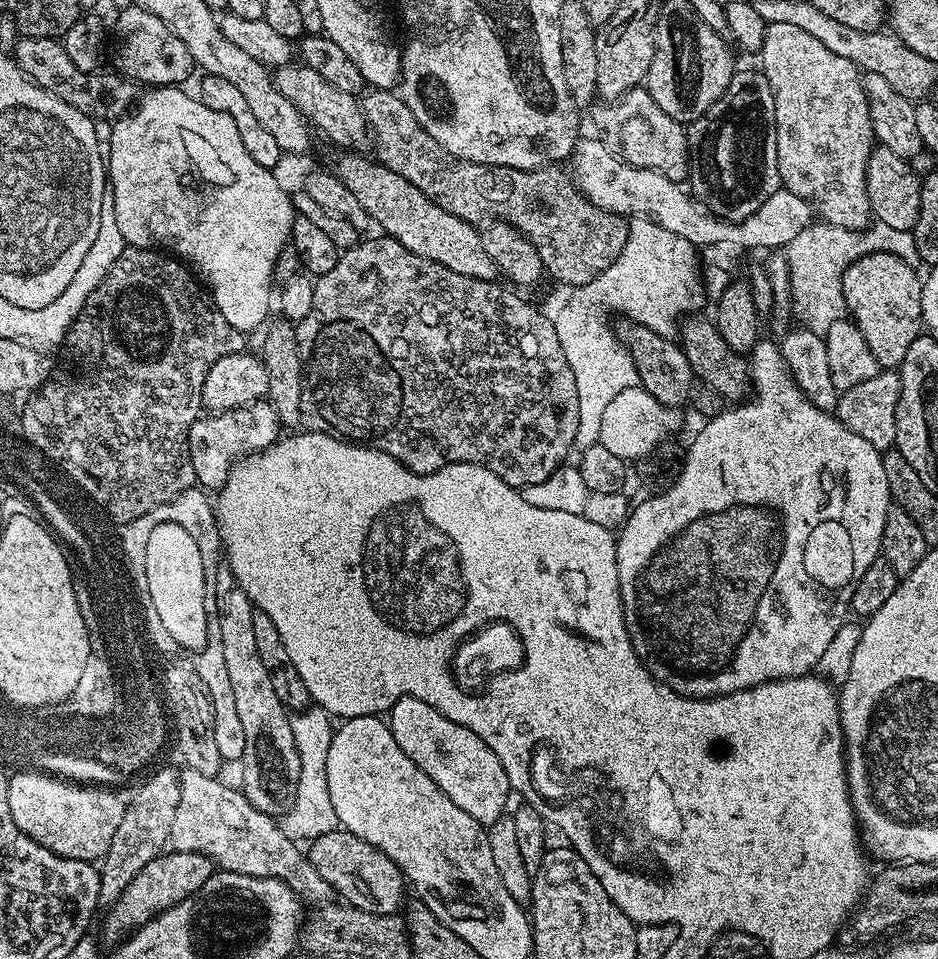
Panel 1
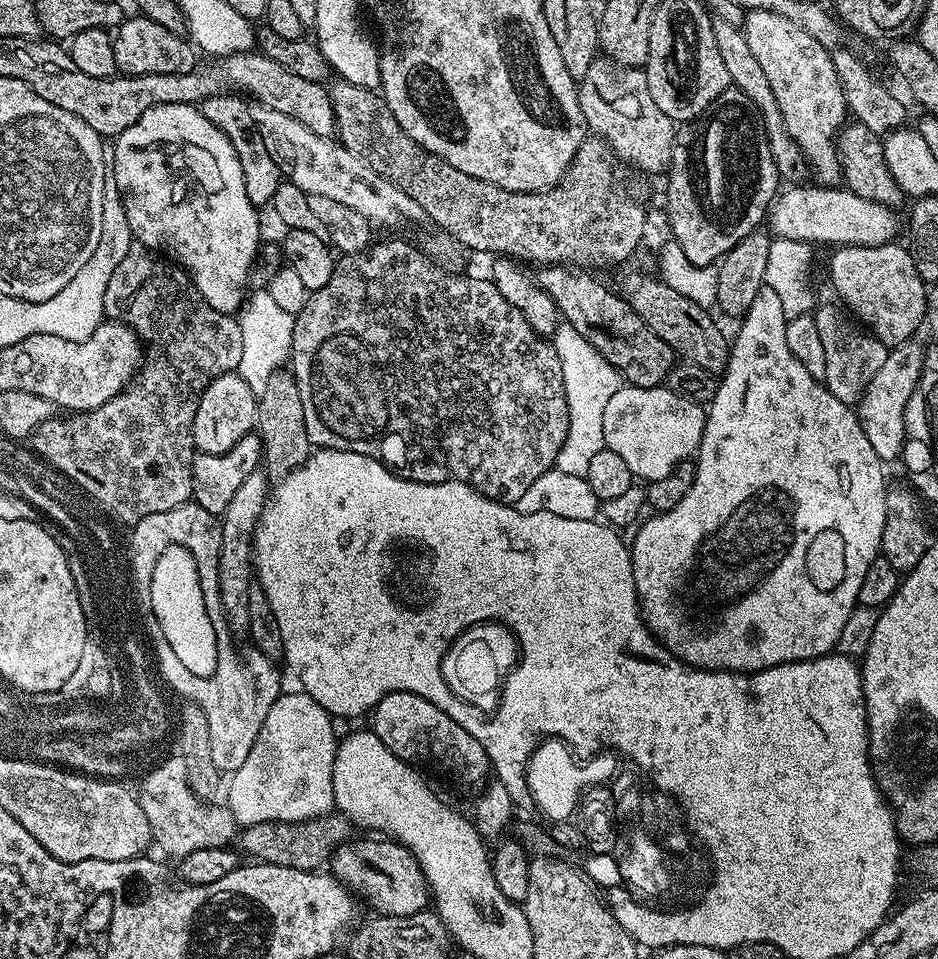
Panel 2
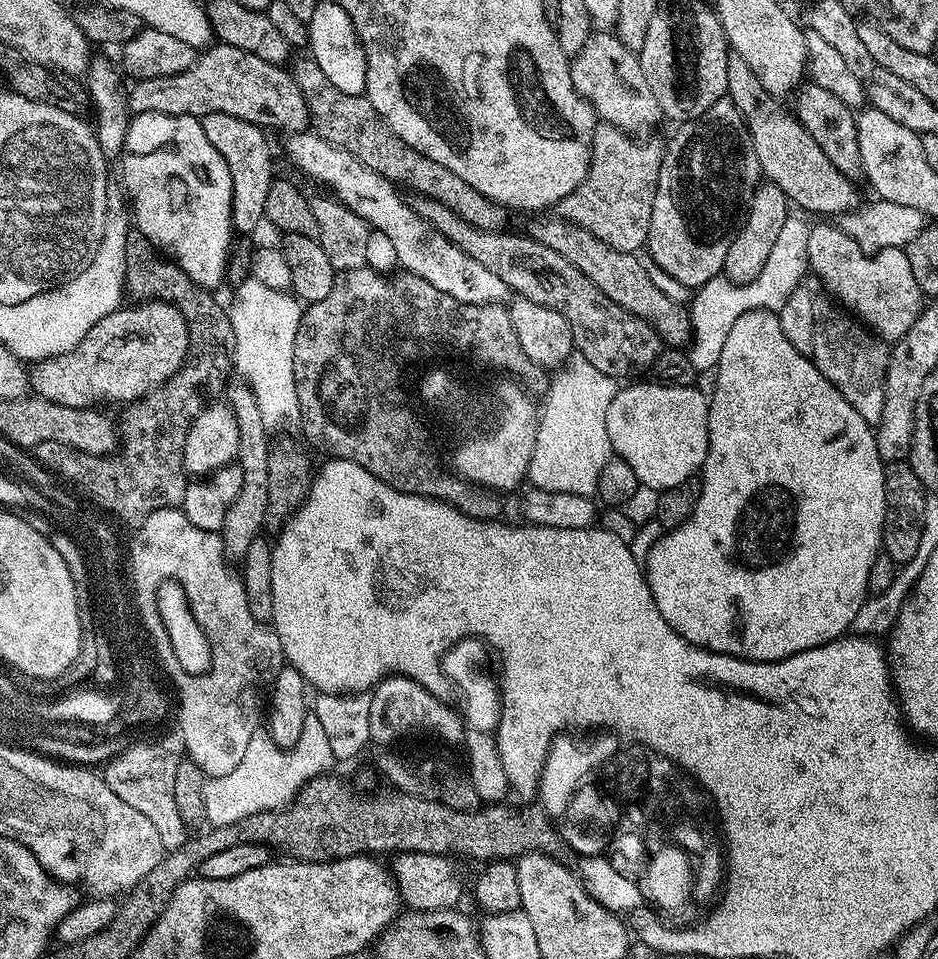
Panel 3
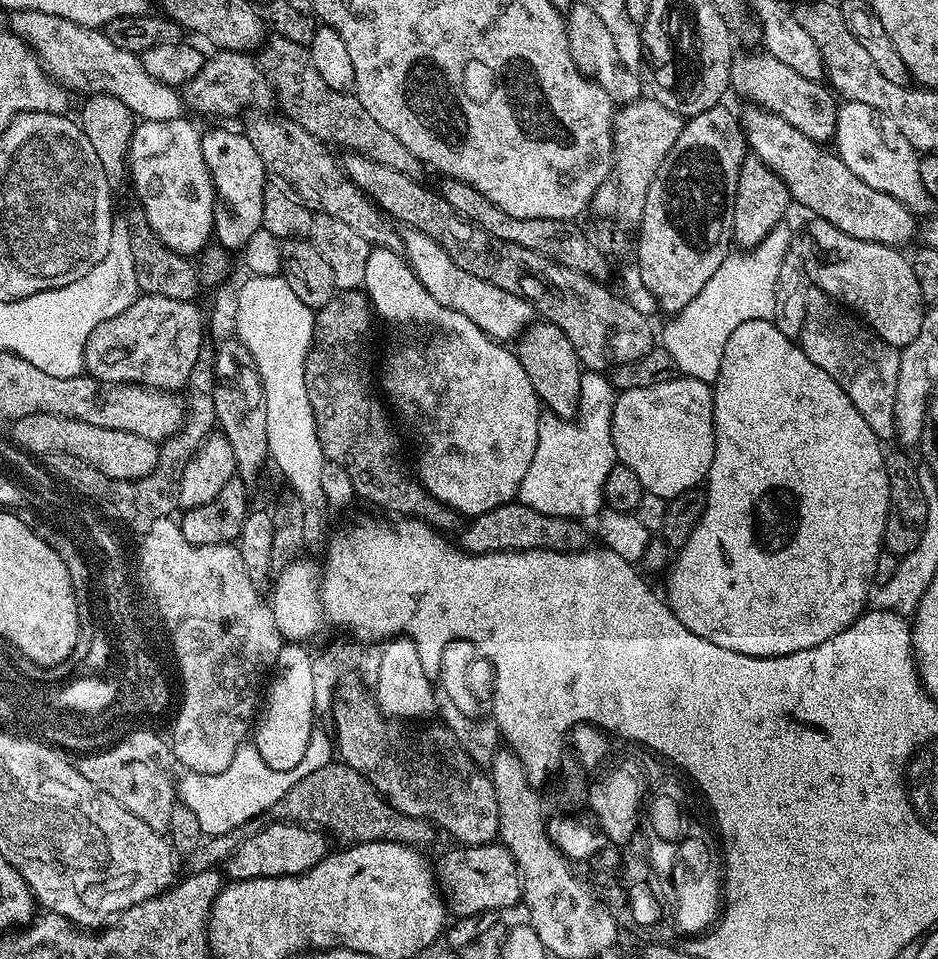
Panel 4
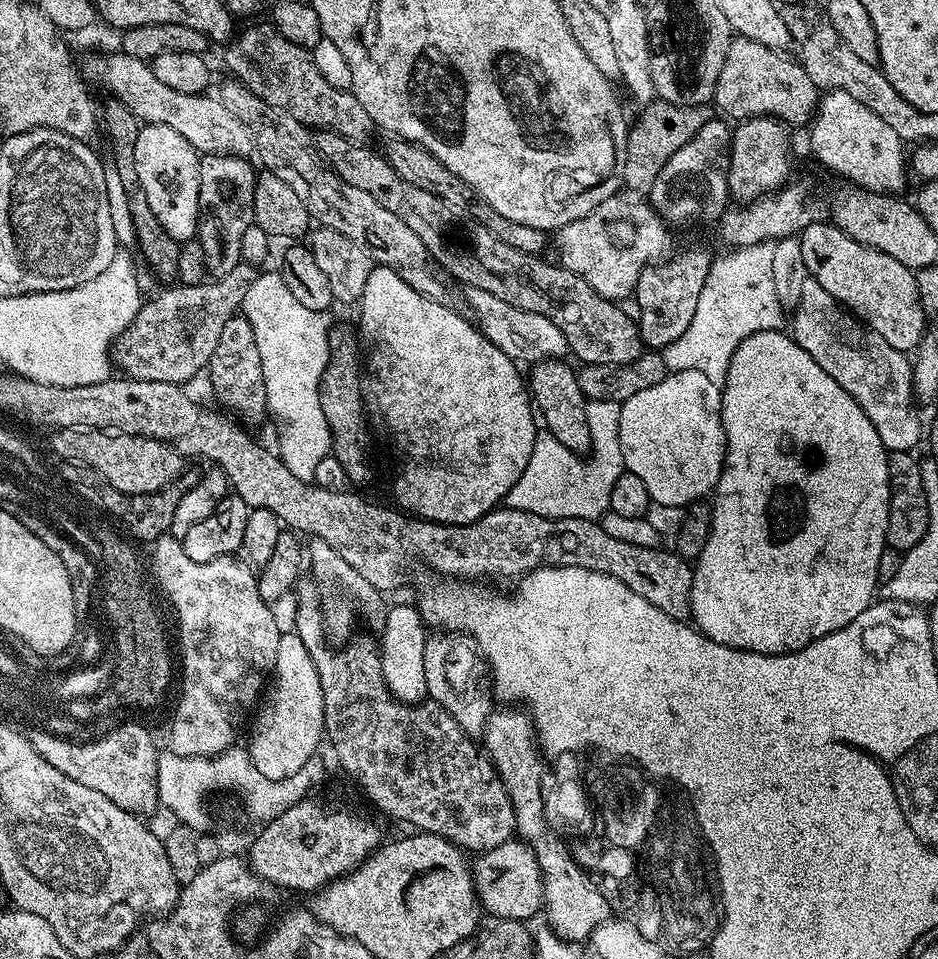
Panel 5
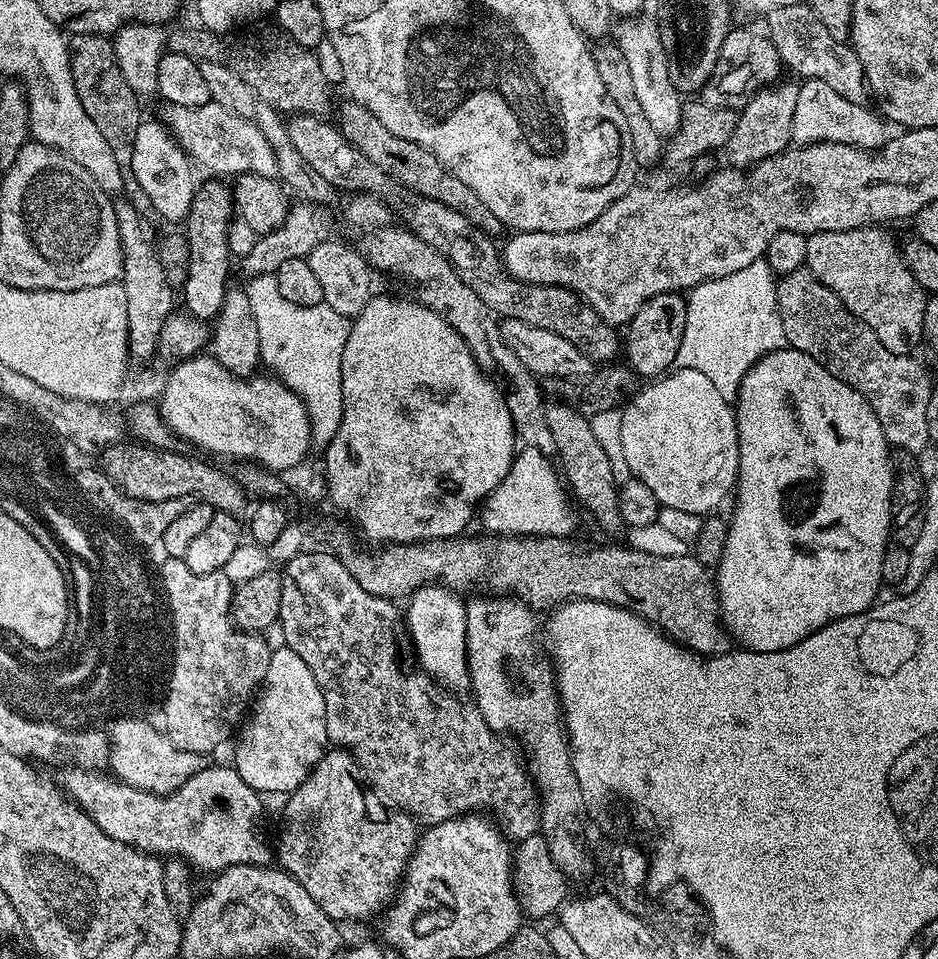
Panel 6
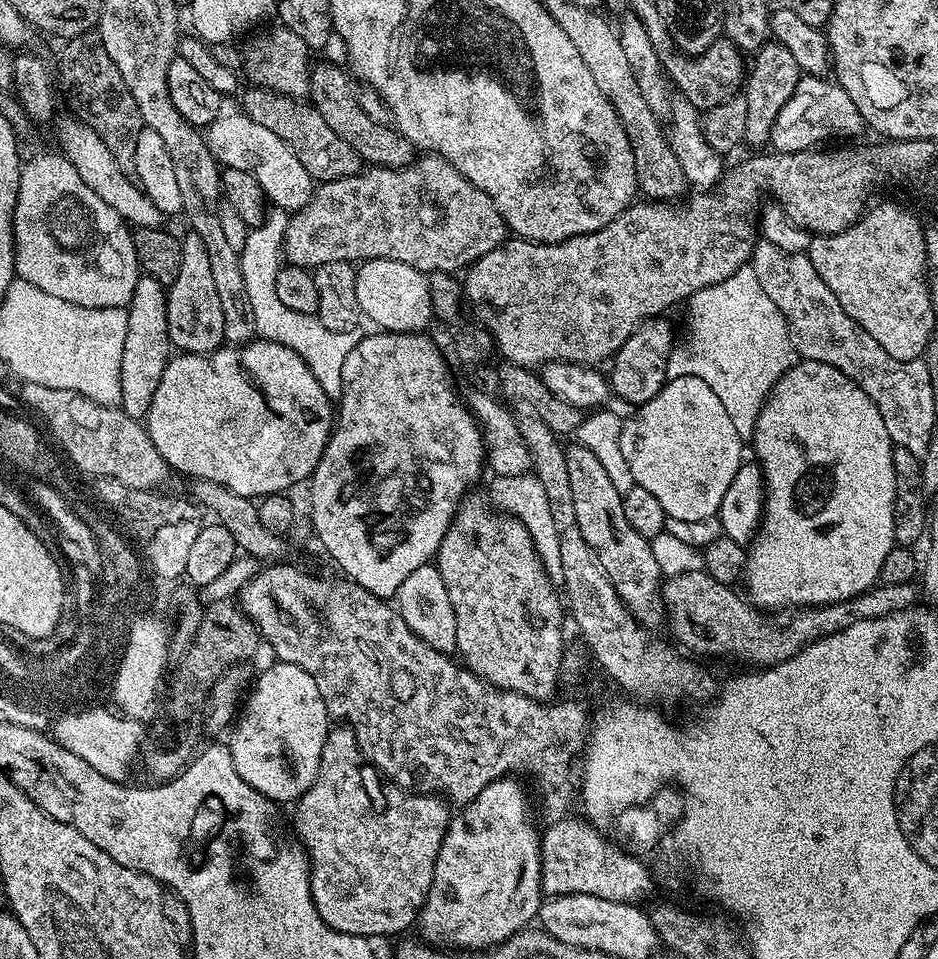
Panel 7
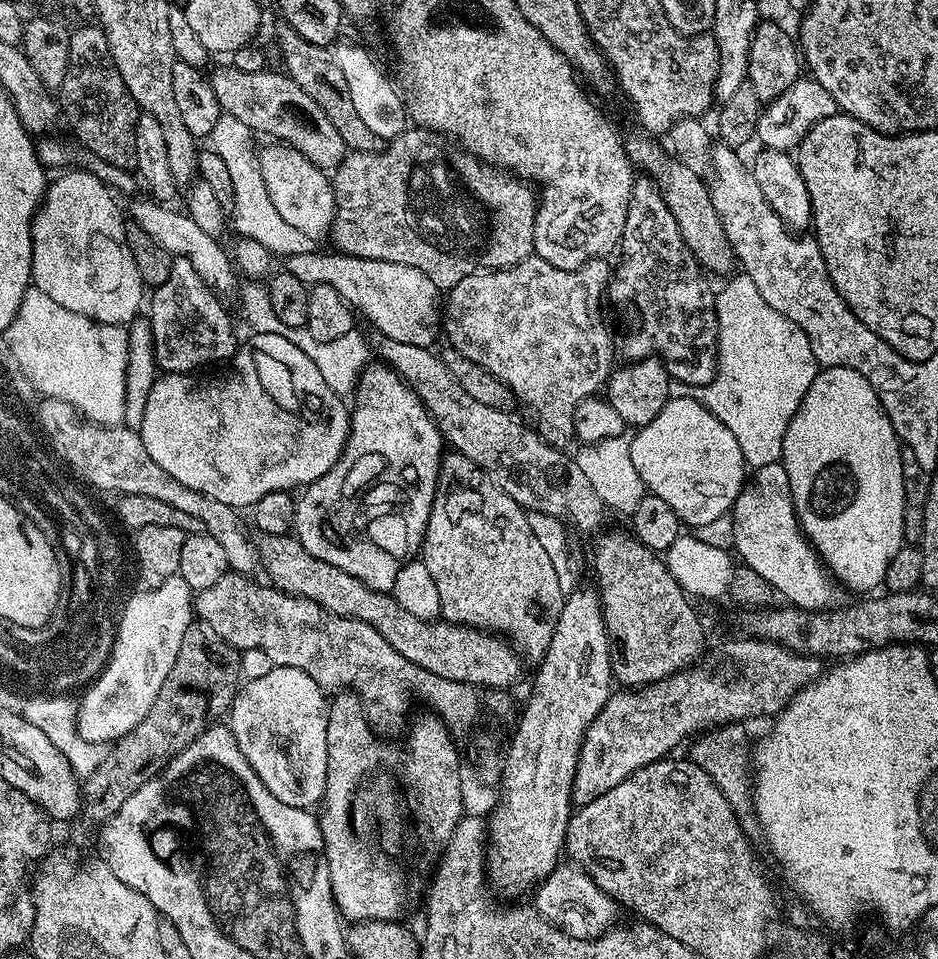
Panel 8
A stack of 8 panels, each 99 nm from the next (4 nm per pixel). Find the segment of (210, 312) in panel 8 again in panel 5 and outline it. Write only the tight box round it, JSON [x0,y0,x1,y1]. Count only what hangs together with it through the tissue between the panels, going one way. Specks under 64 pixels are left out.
[198,152,257,278]

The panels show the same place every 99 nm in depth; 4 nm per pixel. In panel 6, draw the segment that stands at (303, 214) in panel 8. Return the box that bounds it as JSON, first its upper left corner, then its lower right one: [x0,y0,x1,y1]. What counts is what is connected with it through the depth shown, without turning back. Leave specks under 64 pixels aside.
[163,103,276,178]

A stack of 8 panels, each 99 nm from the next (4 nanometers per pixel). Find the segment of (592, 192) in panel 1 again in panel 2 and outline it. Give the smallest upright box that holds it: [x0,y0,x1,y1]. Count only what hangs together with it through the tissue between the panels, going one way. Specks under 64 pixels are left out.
[766,186,902,248]

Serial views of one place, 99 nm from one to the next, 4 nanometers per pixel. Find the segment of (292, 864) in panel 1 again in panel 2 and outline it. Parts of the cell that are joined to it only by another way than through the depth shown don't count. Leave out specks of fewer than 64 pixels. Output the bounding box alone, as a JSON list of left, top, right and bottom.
[138,761,238,858]

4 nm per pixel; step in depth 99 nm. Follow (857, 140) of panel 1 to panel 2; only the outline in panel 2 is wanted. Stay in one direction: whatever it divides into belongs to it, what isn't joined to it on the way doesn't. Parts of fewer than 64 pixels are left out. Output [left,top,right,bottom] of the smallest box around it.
[742,10,850,186]

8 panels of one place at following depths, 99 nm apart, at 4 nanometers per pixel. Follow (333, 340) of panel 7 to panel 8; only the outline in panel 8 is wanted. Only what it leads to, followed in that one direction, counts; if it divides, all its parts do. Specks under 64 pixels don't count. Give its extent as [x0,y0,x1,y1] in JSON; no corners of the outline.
[210,114,365,398]

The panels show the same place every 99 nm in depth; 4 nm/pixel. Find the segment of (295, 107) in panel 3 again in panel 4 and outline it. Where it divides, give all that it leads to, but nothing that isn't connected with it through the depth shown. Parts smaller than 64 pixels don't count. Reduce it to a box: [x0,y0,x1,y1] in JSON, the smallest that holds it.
[182,51,274,116]

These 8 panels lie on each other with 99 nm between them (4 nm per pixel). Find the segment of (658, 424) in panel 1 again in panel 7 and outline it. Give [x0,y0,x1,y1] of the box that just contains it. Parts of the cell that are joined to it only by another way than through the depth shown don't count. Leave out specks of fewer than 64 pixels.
[621,374,745,522]

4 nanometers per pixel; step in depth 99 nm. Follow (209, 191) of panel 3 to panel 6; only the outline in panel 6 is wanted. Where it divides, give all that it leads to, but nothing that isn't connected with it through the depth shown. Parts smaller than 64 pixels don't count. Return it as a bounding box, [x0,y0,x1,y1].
[132,118,198,222]

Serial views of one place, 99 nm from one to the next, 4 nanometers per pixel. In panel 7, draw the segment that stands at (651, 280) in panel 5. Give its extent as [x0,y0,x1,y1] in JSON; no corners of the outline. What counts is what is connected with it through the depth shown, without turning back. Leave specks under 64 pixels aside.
[610,318,672,406]

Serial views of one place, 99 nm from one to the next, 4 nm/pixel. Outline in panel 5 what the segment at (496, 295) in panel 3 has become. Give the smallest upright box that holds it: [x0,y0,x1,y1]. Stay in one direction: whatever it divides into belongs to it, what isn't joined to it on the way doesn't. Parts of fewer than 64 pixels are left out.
[466,288,569,366]

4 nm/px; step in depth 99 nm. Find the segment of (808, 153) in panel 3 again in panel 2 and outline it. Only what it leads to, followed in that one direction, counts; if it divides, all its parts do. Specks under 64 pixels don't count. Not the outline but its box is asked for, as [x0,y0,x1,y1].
[712,15,809,181]

